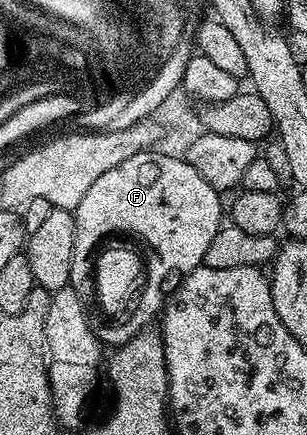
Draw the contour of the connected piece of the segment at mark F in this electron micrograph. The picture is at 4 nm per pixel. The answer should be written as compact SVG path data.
M157 150L139 152L126 162L118 162L90 190L86 190L86 198L82 198L80 205L75 208L76 233L74 234L74 262L70 262L70 286L78 294L78 298L85 306L91 306L94 302L94 293L92 293L92 284L94 274L92 274L92 248L98 247L101 240L108 239L118 230L127 230L132 228L132 232L140 232L140 236L148 236L152 240L152 280L160 284L160 276L171 277L175 272L187 274L205 263L208 251L210 250L210 241L214 234L222 227L220 220L220 200L221 193L217 192L194 166L188 164L187 159L178 157L164 157Z

